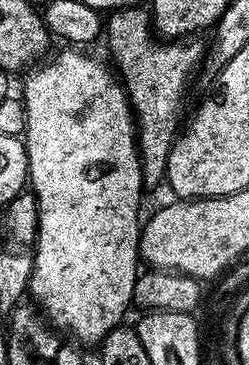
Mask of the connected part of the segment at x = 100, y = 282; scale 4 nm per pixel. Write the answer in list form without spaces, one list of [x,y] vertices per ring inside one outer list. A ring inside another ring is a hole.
[[[65,47],[62,53],[55,53],[44,63],[38,64],[28,74],[30,77],[25,81],[25,93],[23,92],[25,114],[27,115],[27,123],[23,134],[27,159],[29,160],[27,181],[31,186],[33,196],[37,199],[37,240],[35,248],[32,250],[33,274],[29,279],[27,293],[58,330],[64,331],[70,338],[78,337],[78,339],[73,338],[78,342],[94,341],[94,343],[100,343],[104,341],[106,335],[112,329],[116,329],[118,325],[126,320],[125,312],[131,309],[133,305],[133,288],[137,282],[139,272],[139,250],[141,247],[141,226],[143,224],[143,217],[137,214],[141,209],[141,193],[143,194],[139,129],[135,124],[135,114],[132,105],[129,104],[129,94],[126,86],[118,80],[112,68],[109,70],[103,62],[88,57],[85,54],[88,52],[77,47]]]

